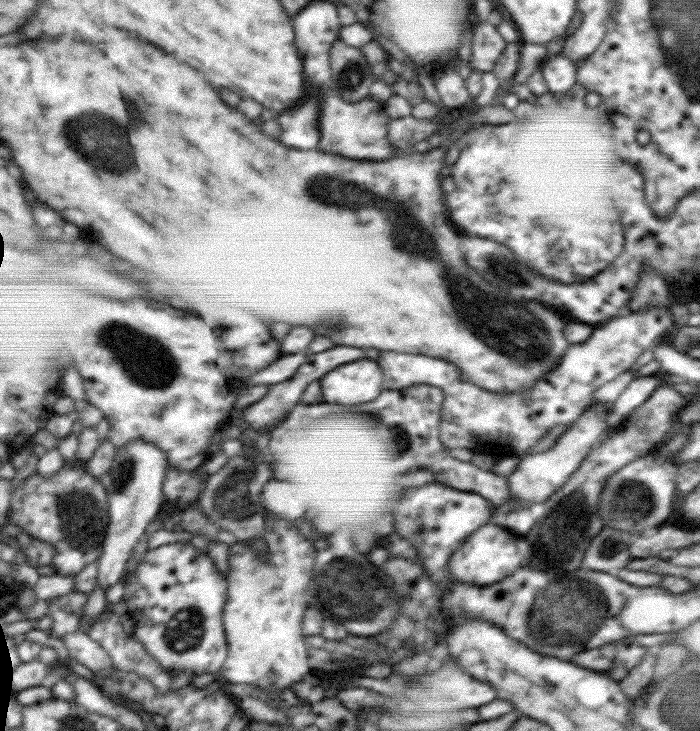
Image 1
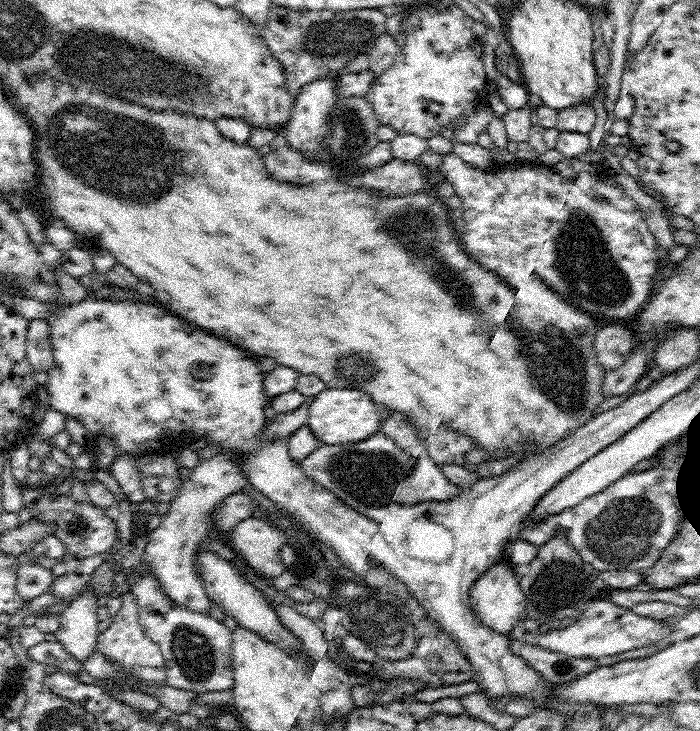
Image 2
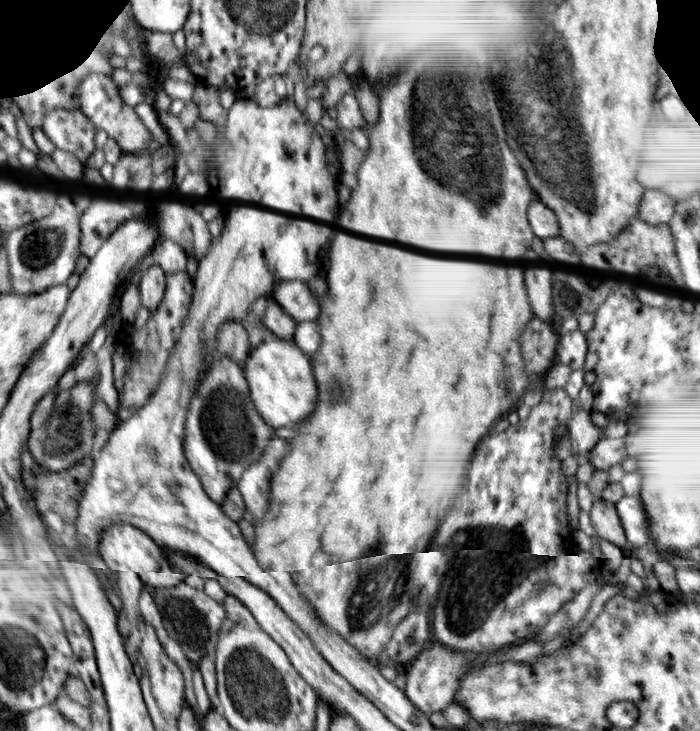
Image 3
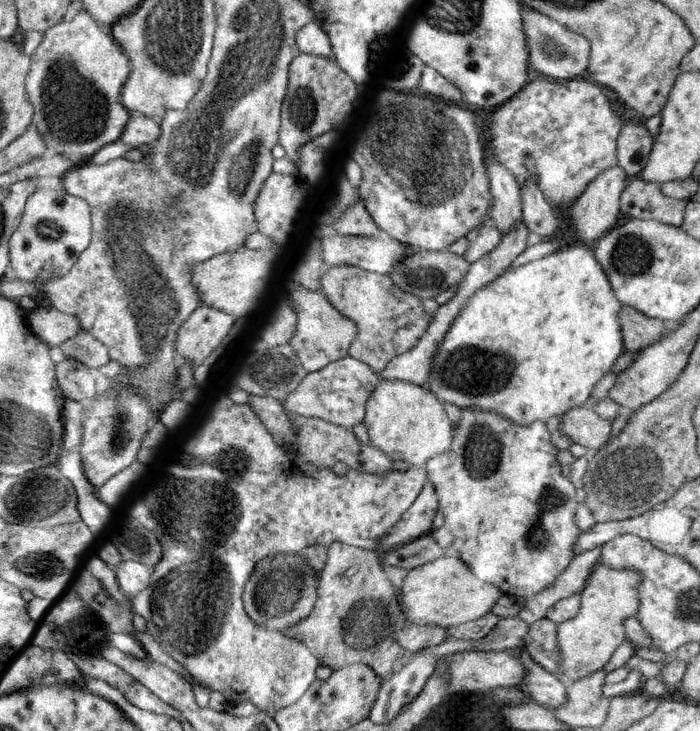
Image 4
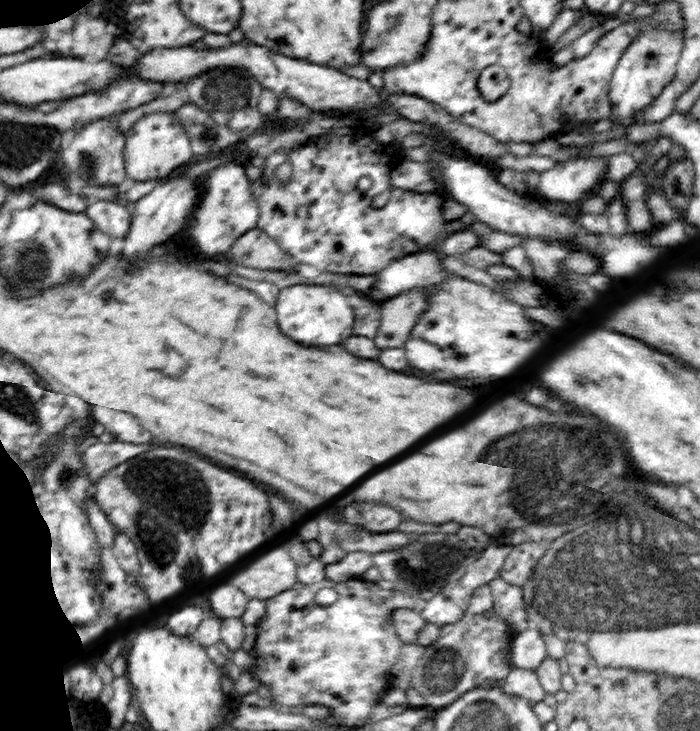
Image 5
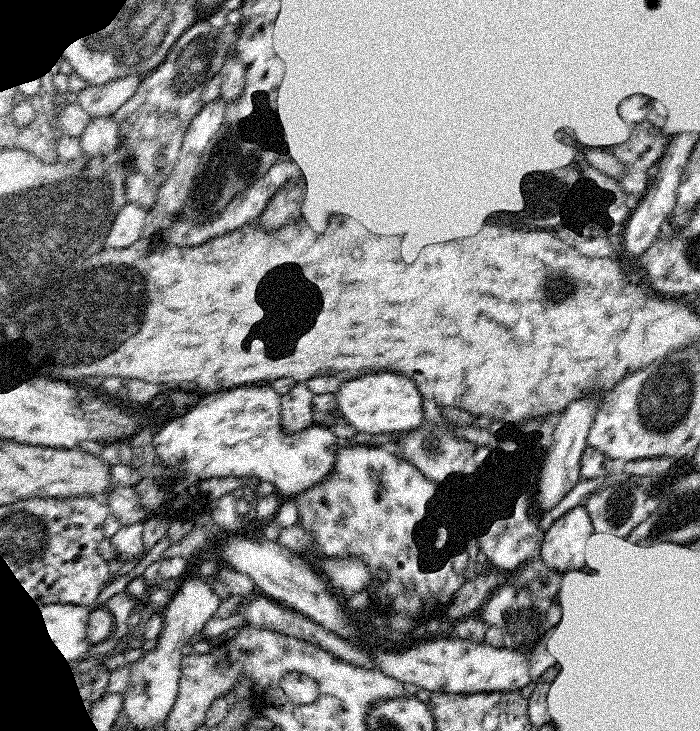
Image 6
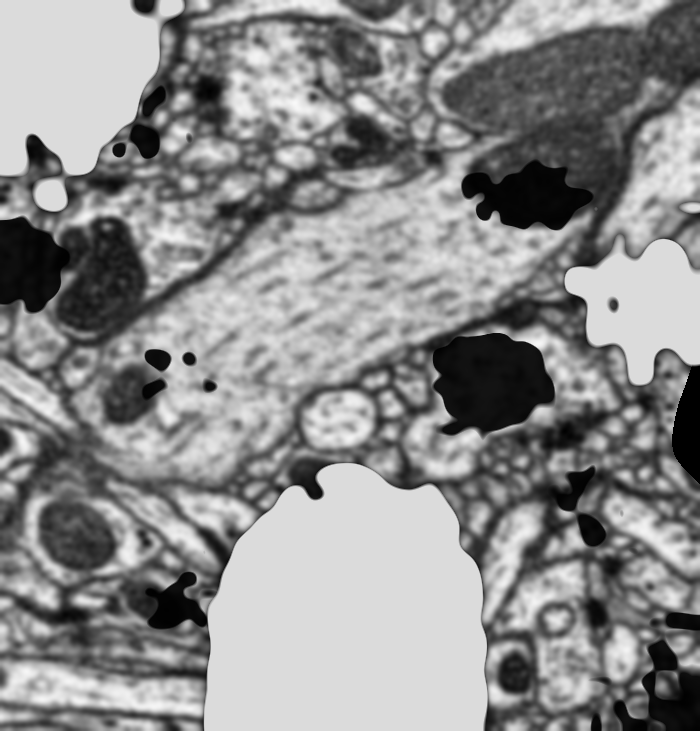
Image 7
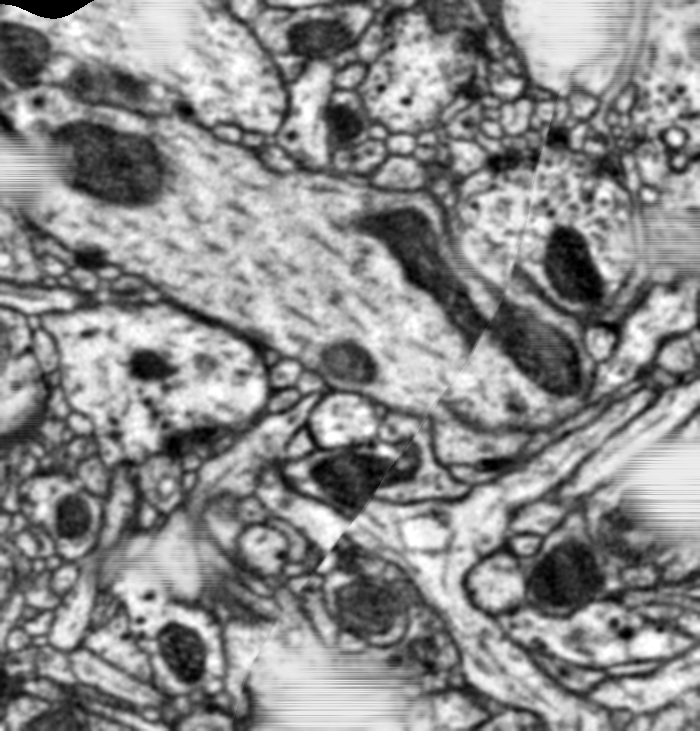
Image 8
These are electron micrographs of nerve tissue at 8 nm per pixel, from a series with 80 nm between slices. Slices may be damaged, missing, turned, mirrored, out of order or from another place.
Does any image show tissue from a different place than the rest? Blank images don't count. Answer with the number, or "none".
4

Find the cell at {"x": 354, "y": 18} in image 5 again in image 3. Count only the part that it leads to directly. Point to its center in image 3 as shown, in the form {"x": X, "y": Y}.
{"x": 1, "y": 339}

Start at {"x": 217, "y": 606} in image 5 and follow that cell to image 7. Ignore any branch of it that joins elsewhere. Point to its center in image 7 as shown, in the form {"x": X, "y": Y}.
{"x": 173, "y": 139}

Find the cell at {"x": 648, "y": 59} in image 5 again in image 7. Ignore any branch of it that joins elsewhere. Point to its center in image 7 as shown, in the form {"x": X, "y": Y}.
{"x": 689, "y": 552}

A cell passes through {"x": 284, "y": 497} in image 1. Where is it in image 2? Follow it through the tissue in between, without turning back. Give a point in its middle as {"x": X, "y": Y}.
{"x": 257, "y": 541}

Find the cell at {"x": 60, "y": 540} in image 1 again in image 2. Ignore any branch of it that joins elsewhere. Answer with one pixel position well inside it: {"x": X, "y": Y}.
{"x": 87, "y": 531}

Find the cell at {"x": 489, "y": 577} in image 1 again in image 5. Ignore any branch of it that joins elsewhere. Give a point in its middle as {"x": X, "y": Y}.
{"x": 157, "y": 143}

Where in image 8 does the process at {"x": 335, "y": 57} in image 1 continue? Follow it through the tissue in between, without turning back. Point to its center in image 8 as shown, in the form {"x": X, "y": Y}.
{"x": 349, "y": 121}

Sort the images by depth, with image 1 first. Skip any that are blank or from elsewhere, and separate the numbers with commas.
1, 8, 2, 3, 7, 6, 5

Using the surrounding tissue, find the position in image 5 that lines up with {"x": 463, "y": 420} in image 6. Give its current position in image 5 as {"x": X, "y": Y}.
{"x": 242, "y": 288}

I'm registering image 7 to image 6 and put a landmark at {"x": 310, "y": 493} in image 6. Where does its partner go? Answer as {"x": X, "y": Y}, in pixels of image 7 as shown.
{"x": 454, "y": 480}

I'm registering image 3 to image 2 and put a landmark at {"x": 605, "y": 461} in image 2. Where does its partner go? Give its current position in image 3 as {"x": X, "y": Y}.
{"x": 317, "y": 660}

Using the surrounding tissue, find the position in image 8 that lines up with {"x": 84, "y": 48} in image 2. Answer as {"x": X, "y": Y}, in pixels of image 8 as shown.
{"x": 85, "y": 73}

